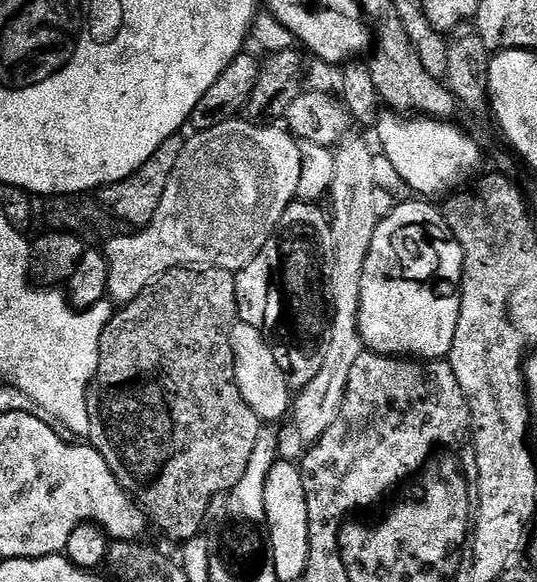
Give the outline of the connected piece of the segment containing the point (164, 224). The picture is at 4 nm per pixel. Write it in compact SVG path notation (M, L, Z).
M237 116L226 124L218 124L218 128L193 133L193 138L185 141L151 224L106 243L110 264L108 298L113 303L132 302L168 270L217 266L237 272L262 252L288 206L297 201L302 180L300 142L287 129L280 128Z

